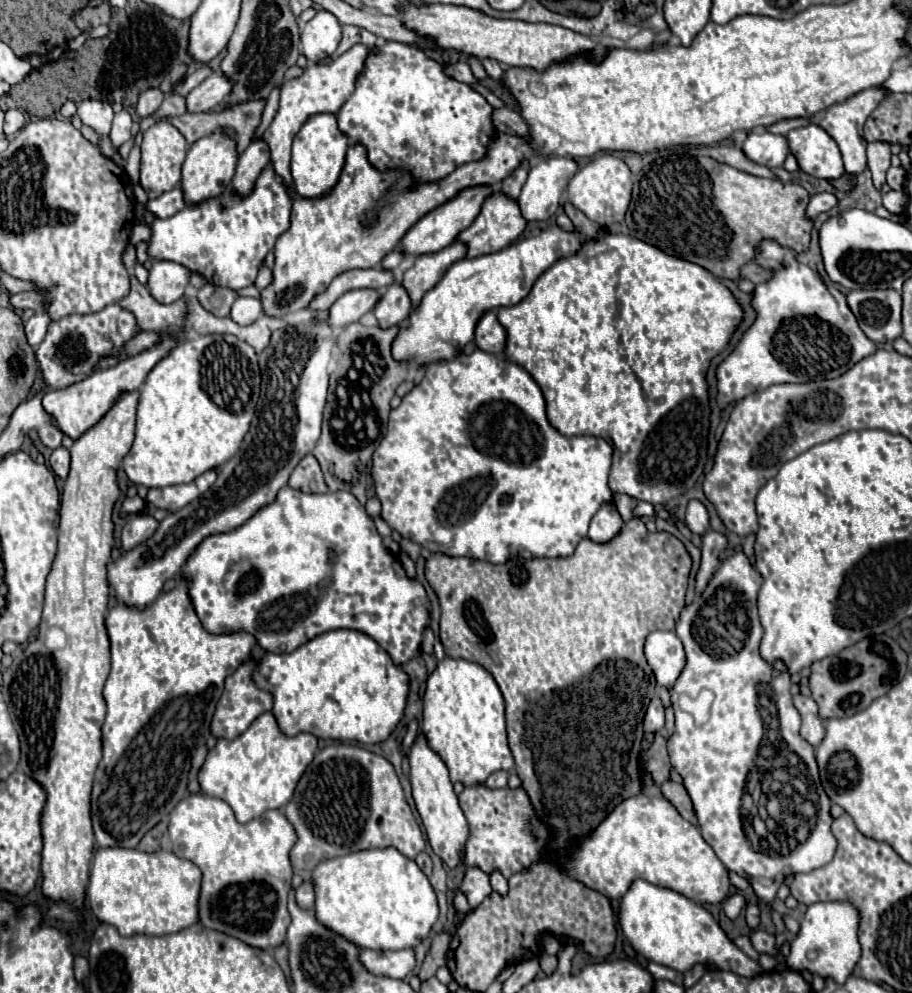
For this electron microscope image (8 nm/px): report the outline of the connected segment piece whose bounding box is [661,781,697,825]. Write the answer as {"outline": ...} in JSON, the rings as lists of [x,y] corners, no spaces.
{"outline":[[[667,781],[667,783],[663,783],[661,791],[671,801],[671,805],[681,813],[681,817],[685,817],[689,823],[697,825],[697,817],[695,817],[695,811],[693,811],[691,797],[689,797],[689,793],[687,793],[687,789],[683,785]]]}

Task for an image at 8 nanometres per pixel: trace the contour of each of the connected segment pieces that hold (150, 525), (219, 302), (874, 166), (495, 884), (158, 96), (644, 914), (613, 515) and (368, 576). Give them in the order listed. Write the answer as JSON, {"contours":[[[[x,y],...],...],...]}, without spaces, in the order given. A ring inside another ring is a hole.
{"contours":[[[[141,513],[141,515],[129,517],[129,521],[125,523],[123,533],[121,533],[121,545],[123,545],[123,549],[129,551],[135,545],[147,541],[155,533],[157,527],[159,527],[159,523],[149,513]]],[[[207,283],[205,287],[199,289],[197,299],[203,305],[203,309],[207,309],[209,313],[213,313],[217,317],[229,317],[231,305],[237,299],[237,293],[233,289],[225,289],[225,287]]],[[[869,143],[867,145],[867,165],[873,173],[873,183],[877,189],[885,183],[885,173],[891,167],[891,151],[887,143]]],[[[497,871],[491,873],[491,887],[493,887],[493,891],[497,891],[499,895],[507,895],[507,879],[505,879],[501,873],[497,873]]],[[[157,87],[155,89],[147,89],[145,93],[139,95],[135,111],[137,111],[139,117],[147,117],[161,105],[161,101],[163,101],[163,91],[161,89],[157,89]]],[[[635,879],[621,897],[619,925],[625,939],[639,955],[681,973],[689,971],[695,963],[713,963],[723,971],[743,977],[755,977],[763,971],[757,961],[749,959],[727,939],[725,931],[717,925],[707,909],[677,891],[657,887],[643,879]]],[[[605,503],[595,513],[595,517],[591,519],[589,539],[595,541],[595,543],[607,543],[607,541],[611,541],[621,531],[621,527],[623,527],[623,519],[617,513],[615,505],[613,503]]],[[[283,487],[275,499],[275,503],[271,505],[265,505],[261,511],[257,511],[249,521],[245,521],[241,527],[229,531],[229,533],[217,533],[217,535],[209,535],[205,537],[197,549],[189,555],[189,559],[185,561],[185,565],[181,567],[181,573],[179,573],[181,579],[187,581],[187,589],[189,589],[189,597],[191,597],[191,603],[195,607],[195,613],[199,615],[203,627],[213,633],[213,635],[227,635],[227,633],[237,633],[237,631],[247,631],[251,633],[257,643],[265,649],[265,651],[271,651],[271,653],[291,653],[293,649],[297,649],[299,645],[303,645],[305,641],[311,641],[313,637],[325,633],[325,631],[333,631],[333,629],[355,629],[355,631],[361,631],[365,635],[369,635],[371,639],[375,639],[379,643],[381,649],[385,649],[389,653],[389,657],[393,659],[395,665],[403,665],[405,661],[417,657],[419,653],[419,647],[421,647],[421,637],[423,637],[423,629],[429,625],[429,599],[427,599],[427,593],[423,589],[423,585],[415,579],[411,581],[407,575],[405,575],[405,569],[401,565],[401,561],[391,555],[383,543],[381,543],[381,535],[377,533],[373,521],[369,519],[365,507],[355,499],[353,493],[349,491],[335,491],[335,493],[323,493],[323,495],[313,495],[313,493],[303,493],[303,491],[297,491],[297,489],[291,489],[291,487]],[[251,573],[257,573],[257,587],[251,589],[251,591],[243,591],[239,593],[237,591],[237,585],[241,583],[243,577],[251,575]]]]}

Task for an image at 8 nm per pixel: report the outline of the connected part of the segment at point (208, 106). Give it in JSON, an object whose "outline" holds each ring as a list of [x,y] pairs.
{"outline":[[[213,71],[201,85],[197,85],[187,95],[187,111],[199,113],[199,111],[213,111],[221,103],[225,103],[231,95],[235,81],[231,81],[225,73]]]}

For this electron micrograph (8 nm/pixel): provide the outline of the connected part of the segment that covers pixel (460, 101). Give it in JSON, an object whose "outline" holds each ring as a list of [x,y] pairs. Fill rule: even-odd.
{"outline":[[[385,41],[379,47],[379,55],[371,55],[365,63],[357,87],[349,101],[339,109],[337,119],[345,135],[361,141],[369,151],[373,167],[385,171],[387,167],[411,169],[417,181],[437,181],[453,173],[453,169],[479,161],[487,153],[487,143],[493,139],[491,123],[493,107],[483,95],[473,91],[469,85],[459,83],[443,73],[443,65],[429,59],[423,51],[397,41]]]}

